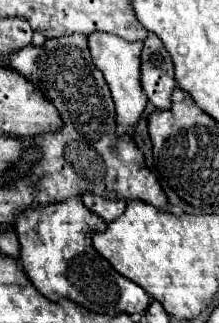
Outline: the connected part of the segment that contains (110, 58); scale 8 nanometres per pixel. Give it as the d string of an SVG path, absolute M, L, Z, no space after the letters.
M97 32L89 36L89 50L93 64L103 72L105 82L111 90L111 98L115 102L115 124L117 134L121 136L133 136L135 126L139 122L139 116L143 114L147 106L147 94L141 88L141 48L143 42L127 42L119 36Z

